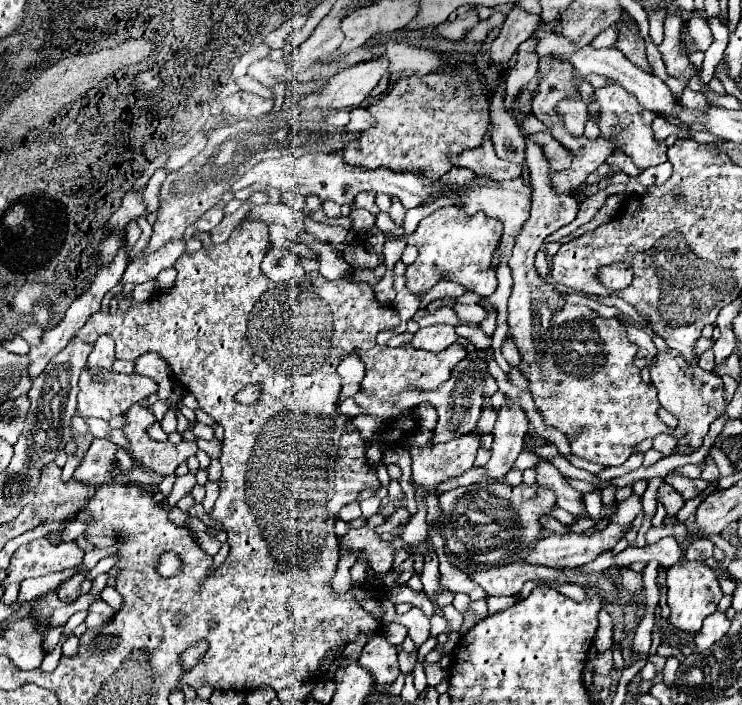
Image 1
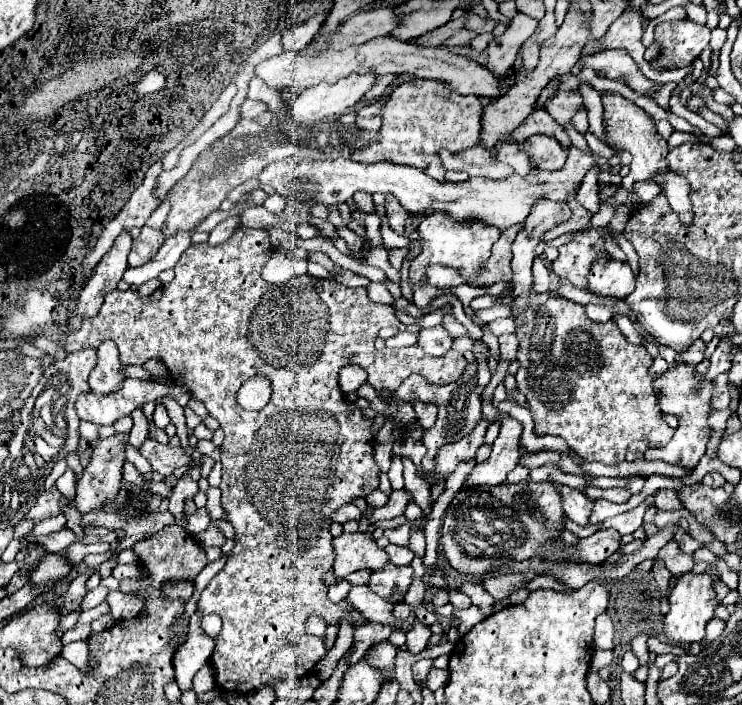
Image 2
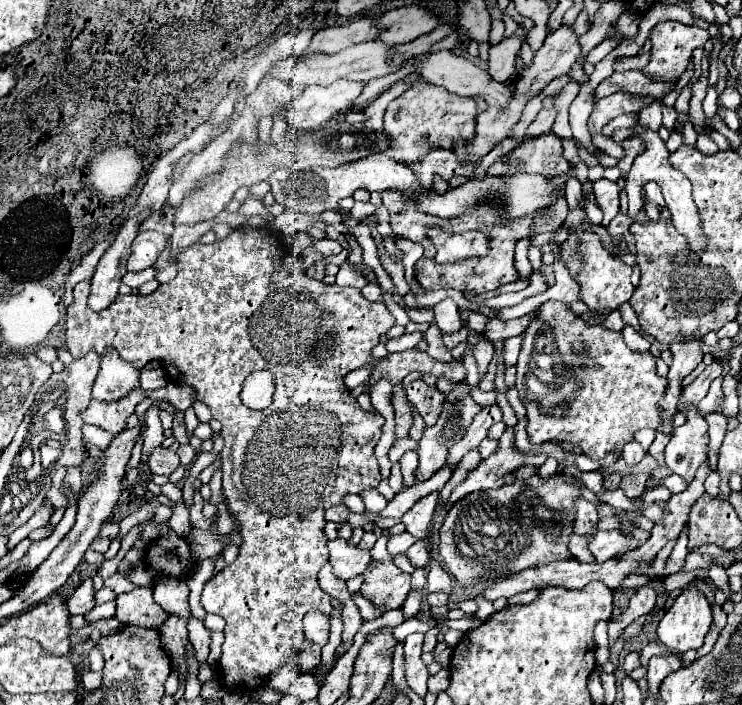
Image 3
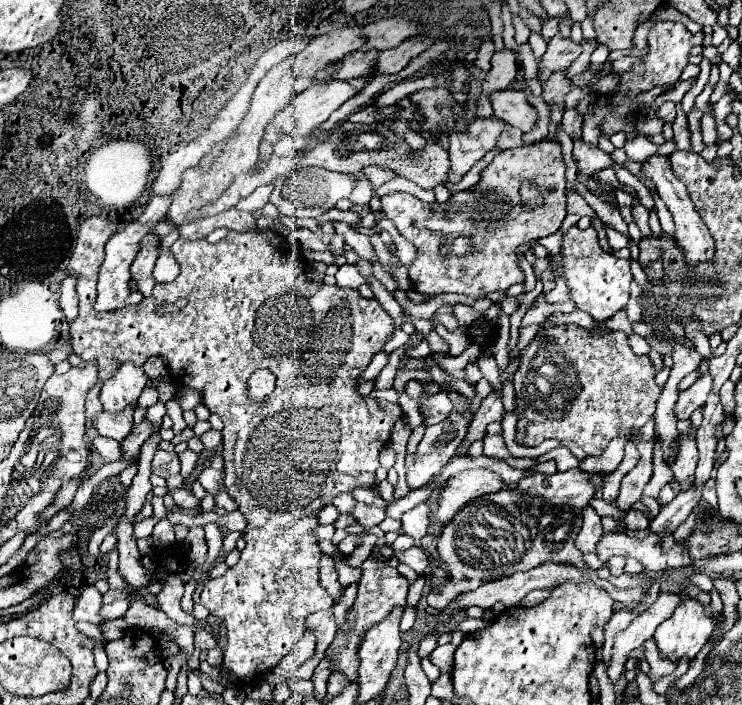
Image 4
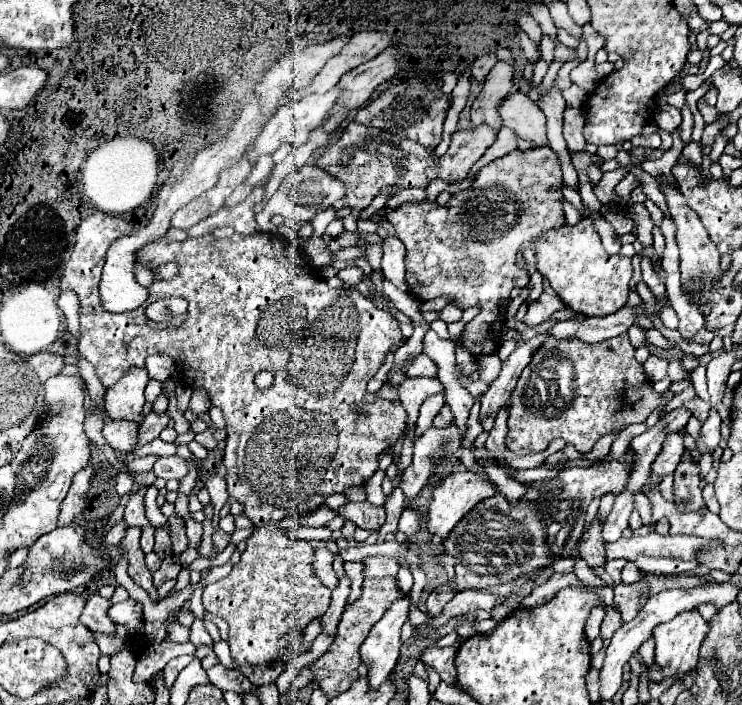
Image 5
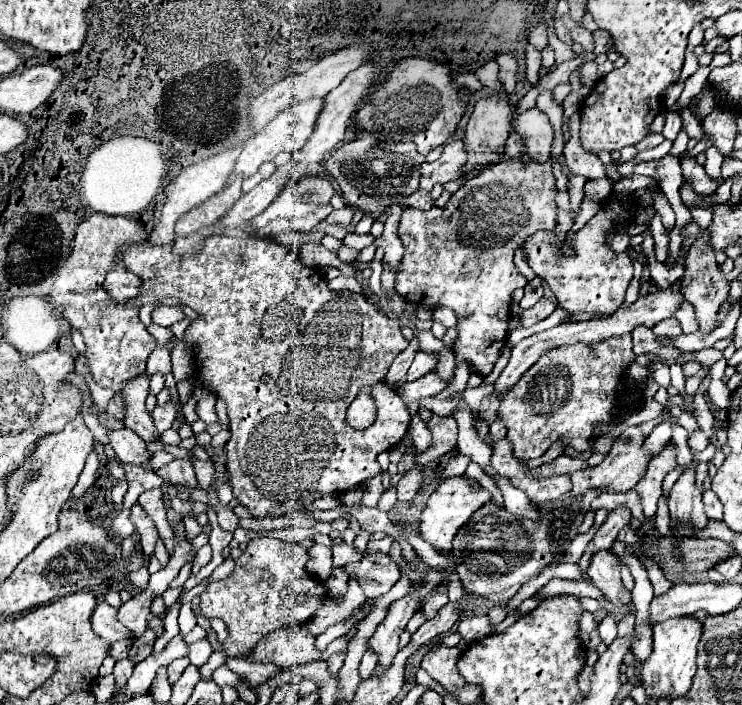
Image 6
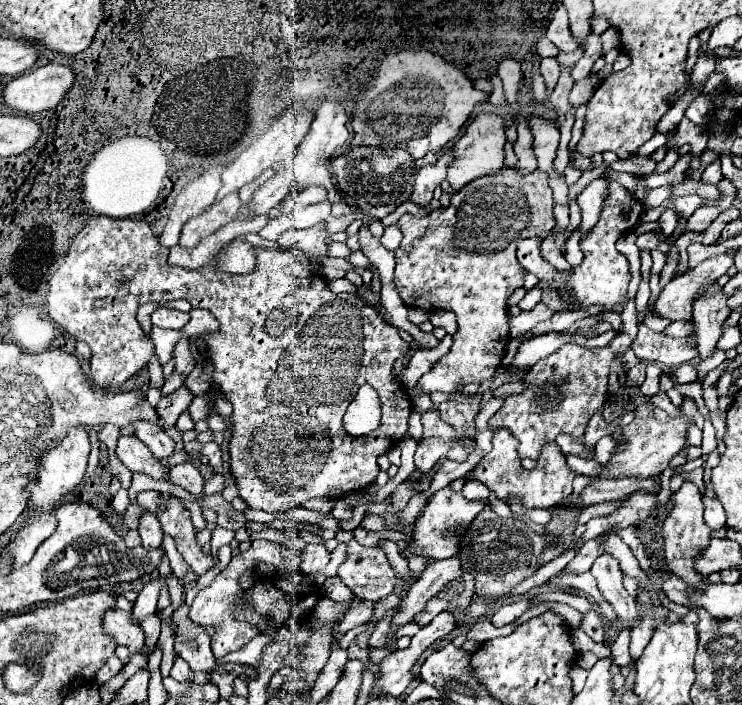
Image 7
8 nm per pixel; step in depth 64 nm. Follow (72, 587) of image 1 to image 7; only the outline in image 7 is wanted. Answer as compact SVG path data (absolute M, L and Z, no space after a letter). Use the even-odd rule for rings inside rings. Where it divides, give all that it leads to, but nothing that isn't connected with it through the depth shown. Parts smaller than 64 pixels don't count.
M110 610L104 614L104 630L110 632L120 646L126 646L130 650L130 654L150 656L156 650L156 646L152 646L152 648L146 646L144 630L136 622L132 622L130 614L126 614L122 610Z

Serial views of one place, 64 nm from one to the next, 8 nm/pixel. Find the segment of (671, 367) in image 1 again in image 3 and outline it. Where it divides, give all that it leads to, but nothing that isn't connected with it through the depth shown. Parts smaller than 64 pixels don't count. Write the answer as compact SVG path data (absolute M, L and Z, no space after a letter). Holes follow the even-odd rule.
M696 406L688 408L686 418L688 422L674 430L666 446L666 464L674 474L690 482L700 462L704 460L708 440L706 440L706 422L696 412Z

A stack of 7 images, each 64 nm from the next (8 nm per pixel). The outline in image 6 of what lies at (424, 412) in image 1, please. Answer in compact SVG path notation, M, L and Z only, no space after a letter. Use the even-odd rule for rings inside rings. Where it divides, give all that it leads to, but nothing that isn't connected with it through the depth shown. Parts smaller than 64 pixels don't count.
M432 418L426 422L432 432L432 444L415 458L415 463L420 468L428 466L430 462L438 460L444 454L455 450L457 447L458 428L454 418Z

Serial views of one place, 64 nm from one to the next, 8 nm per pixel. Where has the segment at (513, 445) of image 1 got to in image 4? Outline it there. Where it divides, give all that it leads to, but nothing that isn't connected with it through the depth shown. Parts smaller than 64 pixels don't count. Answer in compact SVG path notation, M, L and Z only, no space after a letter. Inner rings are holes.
M557 447L555 449L549 450L536 459L538 464L548 460L554 460L557 464L557 471L560 472L576 468L579 466L580 462L580 460L577 459L566 447ZM486 468L450 476L440 492L434 518L446 526L452 522L452 516L468 502L484 494L494 494L498 490L502 490L502 478L496 472L490 472Z

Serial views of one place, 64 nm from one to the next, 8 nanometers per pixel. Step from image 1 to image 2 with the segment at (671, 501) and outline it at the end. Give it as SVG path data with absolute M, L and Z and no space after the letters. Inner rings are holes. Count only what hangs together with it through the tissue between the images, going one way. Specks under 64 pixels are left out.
M660 490L656 494L656 508L658 510L680 510L682 508L682 502L678 498L676 492L670 492L670 490Z

